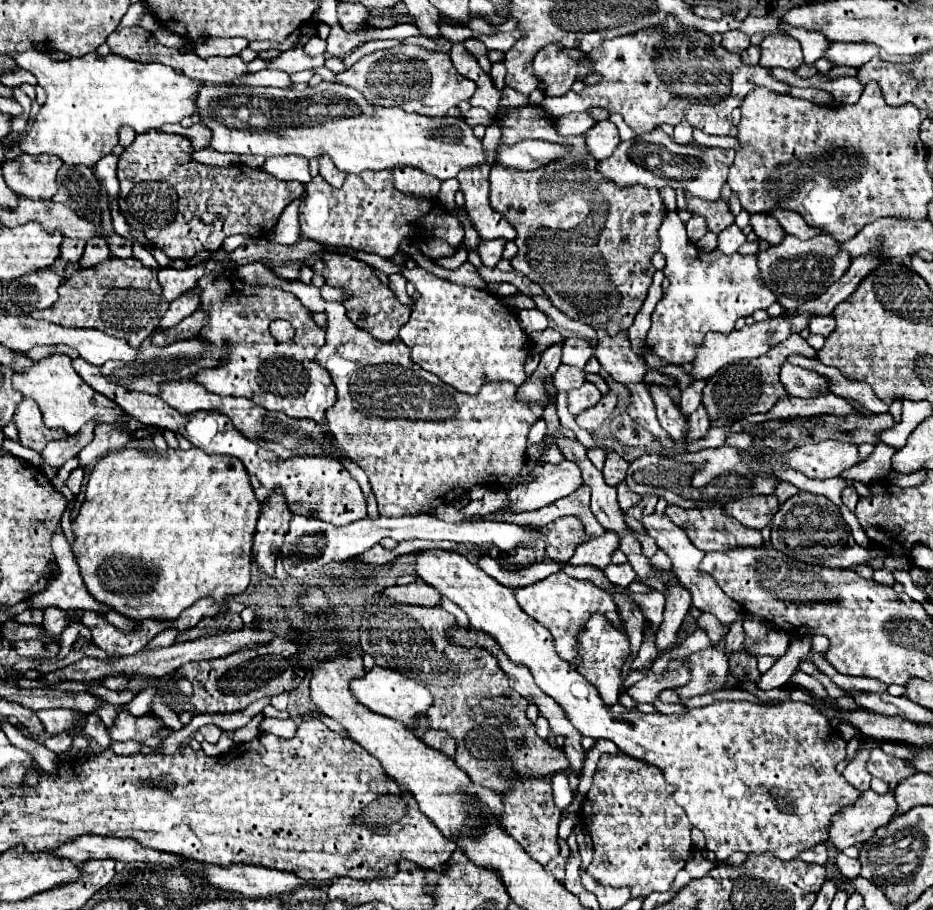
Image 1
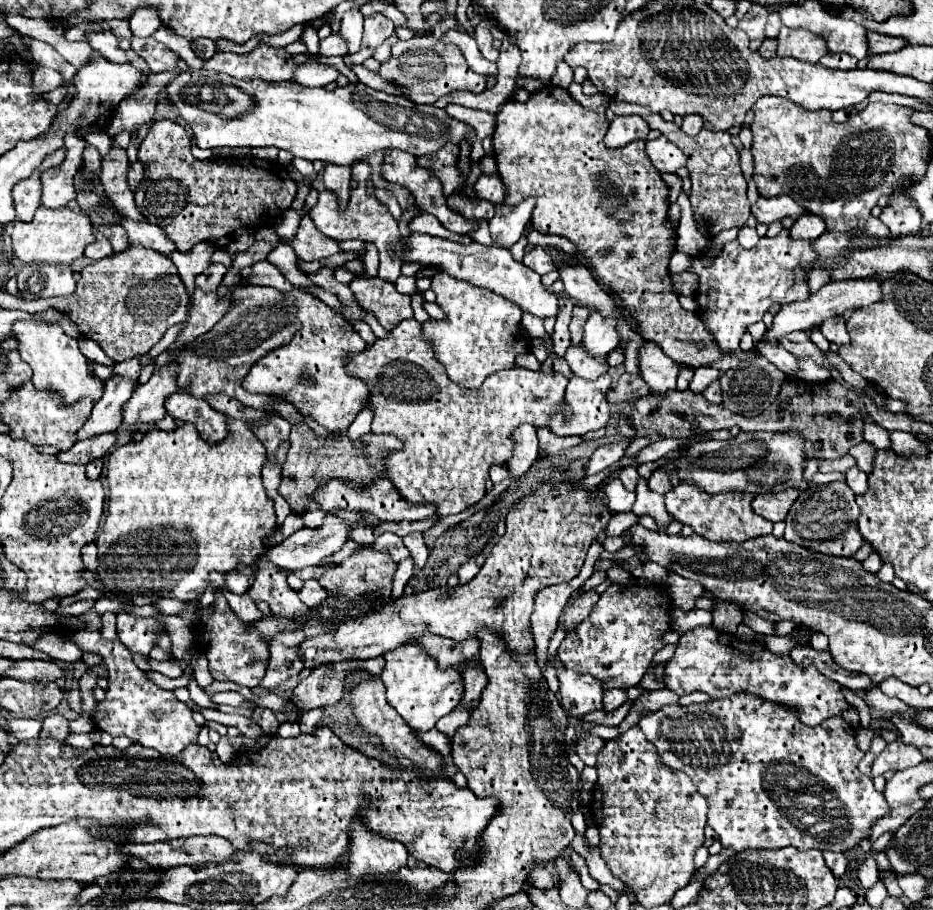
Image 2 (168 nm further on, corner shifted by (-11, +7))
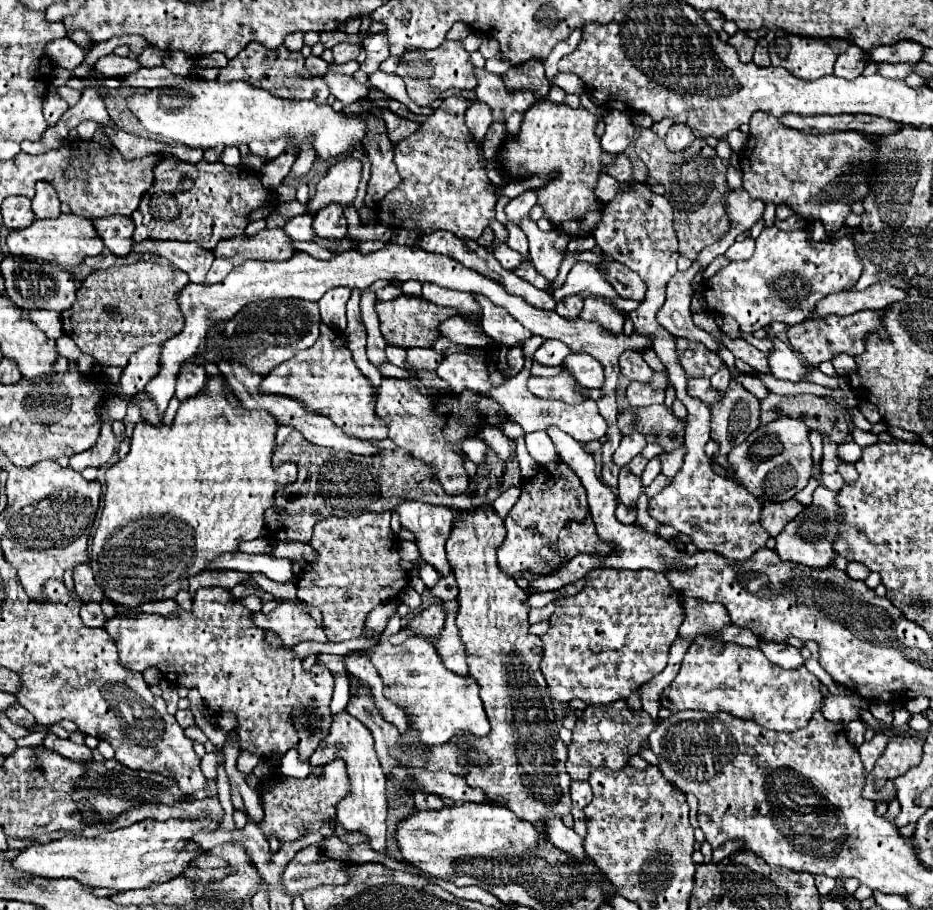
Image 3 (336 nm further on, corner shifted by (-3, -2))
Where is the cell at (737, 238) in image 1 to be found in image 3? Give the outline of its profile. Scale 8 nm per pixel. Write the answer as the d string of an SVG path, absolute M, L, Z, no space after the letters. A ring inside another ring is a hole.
M745 236L743 240L737 240L737 242L725 252L725 256L727 256L729 260L745 260L745 258L751 258L753 248L755 248L755 240L753 240L751 236Z

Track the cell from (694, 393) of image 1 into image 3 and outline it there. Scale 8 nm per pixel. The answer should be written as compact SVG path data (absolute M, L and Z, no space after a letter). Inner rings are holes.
M689 378L687 392L689 392L691 396L695 396L695 398L701 398L703 402L711 402L711 400L713 400L709 378Z

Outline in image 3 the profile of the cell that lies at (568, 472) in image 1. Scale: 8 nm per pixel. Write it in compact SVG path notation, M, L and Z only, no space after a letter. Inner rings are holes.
M631 432L629 436L623 436L619 448L613 454L613 464L617 466L625 466L629 464L631 458L635 458L643 448L645 448L645 436L641 432Z

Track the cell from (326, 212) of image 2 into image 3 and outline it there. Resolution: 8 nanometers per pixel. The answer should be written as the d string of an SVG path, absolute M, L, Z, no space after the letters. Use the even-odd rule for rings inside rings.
M301 214L301 216L295 216L293 220L289 220L283 230L293 238L293 240L315 240L317 234L313 232L313 216L309 214Z

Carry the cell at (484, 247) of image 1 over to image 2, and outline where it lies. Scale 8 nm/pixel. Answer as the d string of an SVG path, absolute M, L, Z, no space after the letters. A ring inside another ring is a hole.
M525 199L519 205L497 205L495 217L489 221L491 229L491 239L499 247L511 247L519 241L523 229L531 221L531 211L533 211L533 199Z

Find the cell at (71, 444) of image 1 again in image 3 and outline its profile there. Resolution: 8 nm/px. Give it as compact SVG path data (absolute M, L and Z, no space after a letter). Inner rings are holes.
M159 346L141 348L141 352L135 352L129 358L129 364L123 368L123 374L117 382L123 394L121 400L127 402L135 392L145 388L149 376L157 374L157 352L159 352Z

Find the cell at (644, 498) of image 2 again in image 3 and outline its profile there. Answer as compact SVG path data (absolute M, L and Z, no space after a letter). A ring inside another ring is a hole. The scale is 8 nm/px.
M621 468L621 474L619 474L619 486L617 486L617 496L619 500L635 510L637 508L637 500L639 496L643 494L643 484L641 484L641 478L631 474L627 468Z

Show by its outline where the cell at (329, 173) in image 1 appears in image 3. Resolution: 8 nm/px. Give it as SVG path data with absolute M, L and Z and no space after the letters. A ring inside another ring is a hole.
M329 204L323 206L313 220L313 228L319 238L329 238L335 242L341 242L347 234L347 220L343 214L341 204Z

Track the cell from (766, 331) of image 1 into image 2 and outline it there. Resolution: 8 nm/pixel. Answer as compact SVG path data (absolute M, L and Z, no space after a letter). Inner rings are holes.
M877 279L829 283L829 285L821 287L817 293L813 293L809 299L793 301L793 303L789 303L789 305L781 307L781 311L779 311L779 313L775 315L775 319L773 319L773 327L765 333L763 341L777 343L777 339L783 337L783 335L787 335L787 333L793 333L793 331L809 331L813 325L823 323L823 321L829 319L829 317L843 315L845 311L869 307L869 305L875 303L877 299L881 299L881 281L877 281Z

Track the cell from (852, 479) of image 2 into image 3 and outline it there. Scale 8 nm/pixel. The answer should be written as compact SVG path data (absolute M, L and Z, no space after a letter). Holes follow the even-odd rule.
M841 464L841 468L837 472L843 476L845 484L855 484L859 480L859 474L857 474L857 470L855 470L853 464Z

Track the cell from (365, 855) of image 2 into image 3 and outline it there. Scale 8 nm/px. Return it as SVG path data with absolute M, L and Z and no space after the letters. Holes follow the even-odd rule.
M345 710L339 712L333 718L333 724L329 728L329 734L325 738L325 744L317 748L311 756L311 768L315 770L317 766L323 764L323 760L333 760L333 758L343 758L347 762L347 772L351 778L351 792L341 800L337 806L337 820L347 832L361 832L369 838L369 846L377 854L385 854L387 850L387 836L385 836L385 816L387 816L387 798L385 798L385 772L379 764L377 752L373 748L373 736L371 732L351 714Z

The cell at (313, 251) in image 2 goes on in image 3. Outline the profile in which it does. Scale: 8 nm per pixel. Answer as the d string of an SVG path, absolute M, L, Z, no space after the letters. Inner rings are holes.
M283 228L277 230L261 230L253 238L237 236L223 240L217 244L213 254L217 258L231 260L233 266L243 264L245 260L287 260L297 250L293 248L293 240L285 234Z

